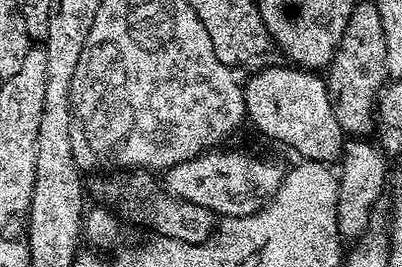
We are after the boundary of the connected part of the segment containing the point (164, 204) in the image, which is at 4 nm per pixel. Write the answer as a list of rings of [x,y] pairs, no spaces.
[[[112,172],[107,176],[96,176],[93,182],[90,182],[90,194],[96,197],[95,201],[100,204],[107,204],[114,208],[115,213],[121,219],[127,220],[129,218],[132,222],[141,222],[144,226],[149,226],[152,230],[157,230],[159,237],[164,240],[171,240],[174,242],[186,242],[188,244],[198,244],[205,242],[208,237],[214,232],[214,215],[212,211],[202,208],[198,204],[190,204],[183,202],[181,198],[173,198],[171,194],[165,192],[158,185],[151,173],[148,172]]]

